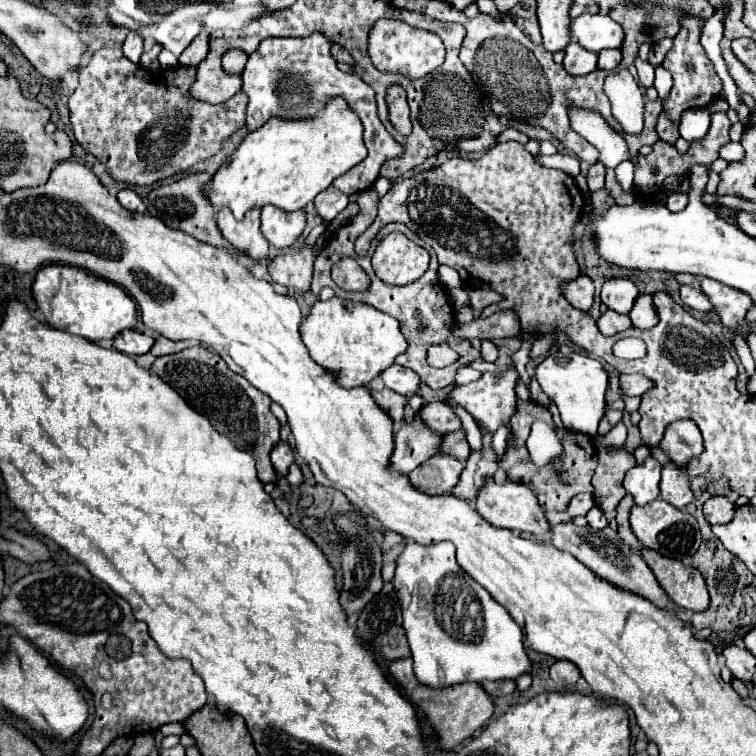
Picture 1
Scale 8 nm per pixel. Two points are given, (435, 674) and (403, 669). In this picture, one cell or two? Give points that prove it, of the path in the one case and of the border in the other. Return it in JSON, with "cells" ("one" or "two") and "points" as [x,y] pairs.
{"cells":"two","points":[[411,657],[414,662],[415,676],[425,686],[441,689],[454,686],[455,684],[462,684],[463,682],[474,682],[481,685]]}

